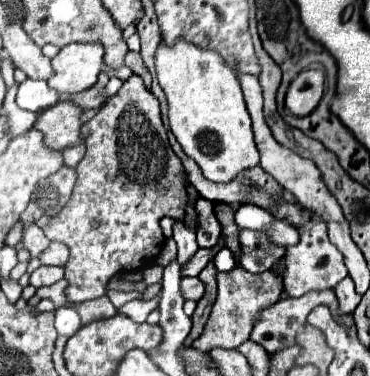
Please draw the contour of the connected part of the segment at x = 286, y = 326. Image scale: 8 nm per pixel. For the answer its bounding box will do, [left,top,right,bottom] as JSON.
[251,290,353,354]

